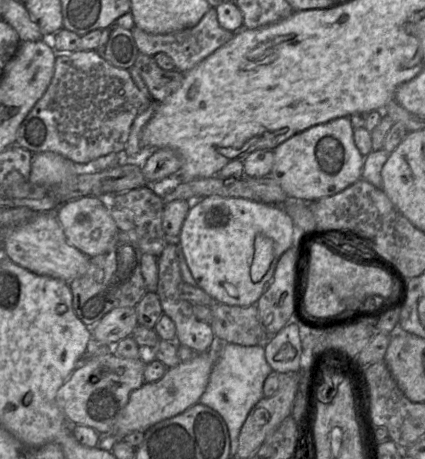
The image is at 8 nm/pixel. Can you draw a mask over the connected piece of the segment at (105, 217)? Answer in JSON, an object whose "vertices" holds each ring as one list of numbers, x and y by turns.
{"vertices":[[85,196,62,204,55,216,68,242,88,257,104,253,119,230,98,197]]}

